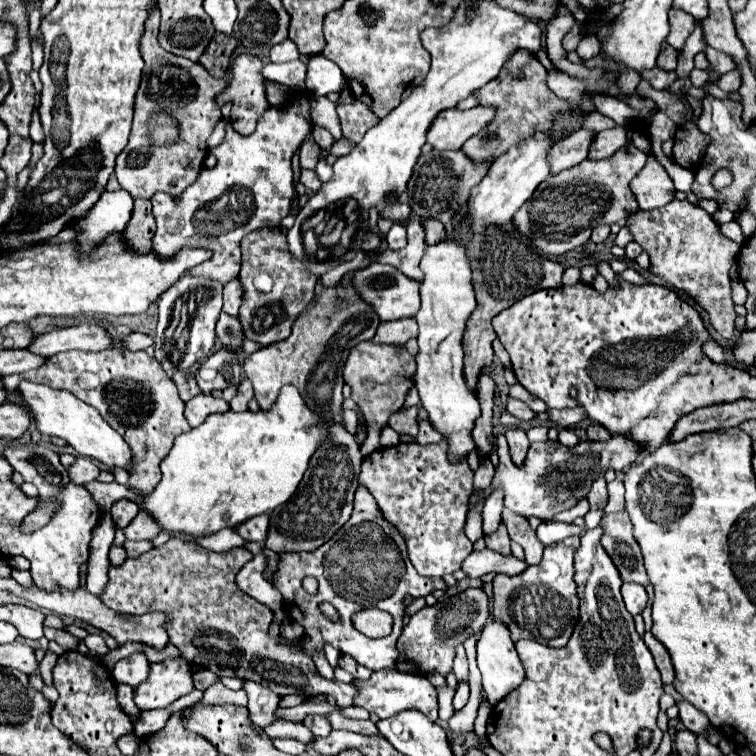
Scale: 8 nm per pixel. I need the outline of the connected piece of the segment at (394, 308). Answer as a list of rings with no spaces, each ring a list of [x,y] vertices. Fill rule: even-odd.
[[[371,262],[367,268],[359,268],[353,272],[347,272],[341,280],[345,286],[353,286],[359,296],[369,302],[381,320],[399,320],[415,316],[419,310],[419,282],[407,278],[403,272],[399,272],[393,266]]]

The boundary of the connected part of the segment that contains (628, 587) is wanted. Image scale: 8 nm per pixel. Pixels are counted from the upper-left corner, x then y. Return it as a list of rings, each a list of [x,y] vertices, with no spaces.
[[[625,582],[621,586],[621,594],[623,594],[623,600],[625,600],[625,606],[627,606],[629,614],[631,616],[641,614],[641,610],[647,604],[647,592],[645,592],[645,588],[635,584],[635,582]]]

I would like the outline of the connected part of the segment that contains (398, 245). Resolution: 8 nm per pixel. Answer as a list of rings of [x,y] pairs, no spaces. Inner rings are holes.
[[[393,224],[391,230],[387,232],[385,236],[387,244],[391,250],[401,250],[405,244],[407,244],[407,234],[405,234],[405,228],[401,224]]]

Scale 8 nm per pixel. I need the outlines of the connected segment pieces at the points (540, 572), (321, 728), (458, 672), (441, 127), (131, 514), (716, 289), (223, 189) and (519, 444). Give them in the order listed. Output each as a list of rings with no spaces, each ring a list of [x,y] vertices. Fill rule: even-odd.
[[[569,536],[553,546],[545,546],[541,562],[529,566],[523,574],[495,576],[491,616],[509,628],[513,642],[533,636],[539,644],[551,648],[561,648],[567,644],[579,618],[579,596],[573,582],[573,556],[577,546],[579,536]]]
[[[309,714],[305,716],[303,724],[317,736],[327,736],[331,732],[331,722],[327,720],[327,716],[317,716],[317,714]]]
[[[459,646],[455,648],[455,662],[453,662],[453,672],[459,680],[465,680],[467,678],[467,656],[465,656],[465,648]]]
[[[477,106],[471,110],[443,110],[427,132],[427,142],[435,150],[459,150],[471,136],[481,132],[495,116],[495,106]]]
[[[117,500],[113,506],[111,506],[111,516],[113,516],[113,522],[117,528],[125,528],[135,516],[137,516],[139,508],[135,502],[131,500]]]
[[[671,200],[671,204],[663,208],[635,212],[627,222],[631,222],[635,242],[641,244],[641,248],[649,254],[649,272],[693,298],[709,314],[713,328],[723,338],[733,340],[737,314],[731,300],[729,270],[735,264],[735,256],[739,254],[741,246],[723,236],[713,218],[703,208],[693,206],[687,200]]]
[[[297,90],[293,102],[269,106],[251,136],[237,134],[228,122],[223,144],[213,150],[219,158],[213,168],[201,168],[195,184],[191,184],[183,196],[171,198],[165,192],[157,192],[151,198],[153,218],[157,222],[153,250],[161,258],[169,258],[181,248],[213,250],[213,258],[191,268],[189,274],[221,280],[221,284],[233,280],[241,268],[239,244],[243,236],[259,228],[277,228],[281,218],[291,210],[295,192],[291,160],[311,132],[313,124],[309,110],[309,92]]]
[[[519,428],[515,430],[507,430],[505,434],[507,438],[507,444],[509,444],[509,454],[511,454],[511,460],[515,464],[523,464],[525,456],[527,456],[527,450],[529,450],[529,440],[527,440],[527,434]]]

